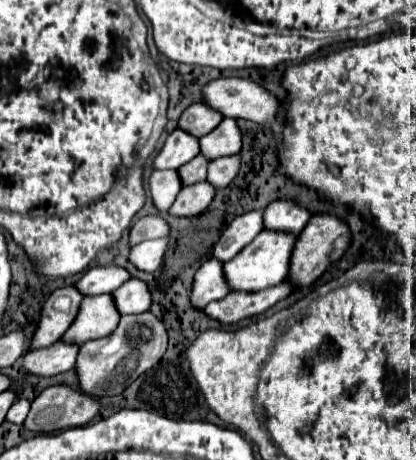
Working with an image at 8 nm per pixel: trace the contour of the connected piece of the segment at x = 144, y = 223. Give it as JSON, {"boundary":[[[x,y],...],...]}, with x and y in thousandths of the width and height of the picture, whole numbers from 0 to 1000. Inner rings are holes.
{"boundary":[[[346,470],[337,474],[317,500],[313,500],[313,530],[337,530],[346,522],[365,522],[365,517],[389,517],[389,513],[404,513],[409,504],[409,487],[385,470]]]}

